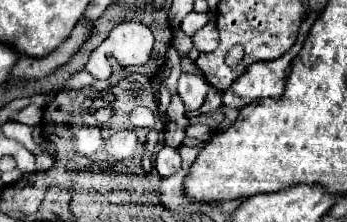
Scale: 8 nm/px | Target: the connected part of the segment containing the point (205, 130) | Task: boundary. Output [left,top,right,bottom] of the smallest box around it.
[187,124,213,142]

